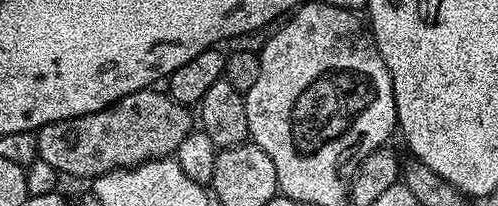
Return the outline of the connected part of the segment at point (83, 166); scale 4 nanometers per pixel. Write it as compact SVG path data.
M143 90L128 94L109 108L46 124L37 129L38 159L48 162L63 177L93 178L116 168L135 168L150 160L170 158L192 131L191 109L177 104L165 91Z

